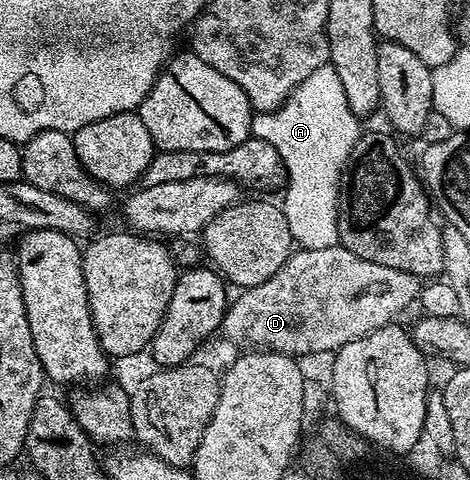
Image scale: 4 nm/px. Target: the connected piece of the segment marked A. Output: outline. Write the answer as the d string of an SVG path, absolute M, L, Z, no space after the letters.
M325 63L310 75L306 75L306 79L302 79L300 85L292 88L279 108L253 116L251 136L266 139L266 143L270 143L274 151L278 151L284 164L286 188L283 190L285 193L282 208L293 242L301 249L321 249L340 244L336 218L336 207L340 203L340 176L344 173L344 164L348 162L357 139L362 135L360 125L361 118L350 111L346 103L346 94L342 91L342 82L338 80L331 63Z

